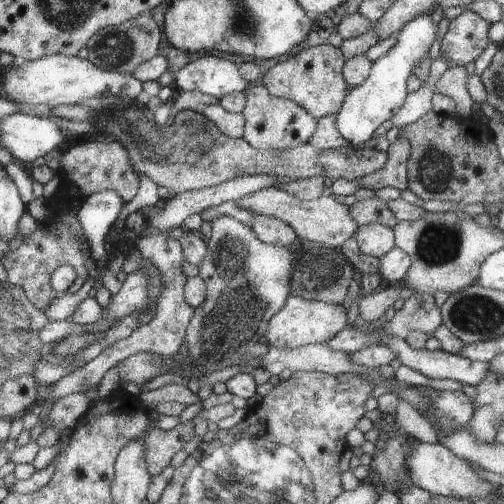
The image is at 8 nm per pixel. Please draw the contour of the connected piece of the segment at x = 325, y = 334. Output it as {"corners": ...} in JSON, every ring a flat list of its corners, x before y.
{"corners":[[292,296,288,304,279,313,276,313,271,321,270,328,265,334,266,340,268,340,266,344,292,350,298,347,327,343,341,330,346,329,347,325,348,314,343,305,336,306,330,302]]}

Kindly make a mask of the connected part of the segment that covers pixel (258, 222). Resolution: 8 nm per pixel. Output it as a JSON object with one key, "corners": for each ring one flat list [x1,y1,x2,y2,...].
{"corners":[[256,216,250,223,251,228,263,243,274,246,290,246,297,243,298,235,288,223,268,216]]}

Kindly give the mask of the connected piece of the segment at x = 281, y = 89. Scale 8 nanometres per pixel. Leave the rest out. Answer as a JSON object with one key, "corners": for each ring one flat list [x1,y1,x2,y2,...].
{"corners":[[330,43,320,44,302,50,300,54,278,60,267,70,260,82,267,88,271,95,278,98,287,98,305,108,314,118,334,116,343,108,347,98,348,82,343,74,343,66,346,64,343,51]]}

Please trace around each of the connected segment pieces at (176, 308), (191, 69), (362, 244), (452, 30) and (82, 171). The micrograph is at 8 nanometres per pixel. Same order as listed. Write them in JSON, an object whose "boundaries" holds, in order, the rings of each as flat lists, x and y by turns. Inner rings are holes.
{"boundaries":[[[162,231,162,234,152,234,152,236,142,234,134,242,134,246,140,249,144,260,152,262,156,266,160,276,162,276,162,292,158,296,158,306,156,306,156,312,153,313,154,318,148,324,140,325,136,328,128,338,120,340,118,344,114,344,114,346,104,350,90,364,65,376,60,382,54,383,48,398,57,401,59,398,64,398,64,396,75,394,76,392,87,393,92,388,98,388,99,386,94,385,94,383,102,380,108,374,110,368,114,368,120,362,128,360,136,352,146,351,163,356,174,356,180,350,180,346,184,344,186,329,194,316,195,308,192,308,184,298,184,284,186,284,188,277,182,272,182,262,185,260,182,244,180,244,179,240,170,238,166,231]],[[213,55,201,56,180,68,174,73,173,82,173,87,181,92,200,91,219,99,253,85,240,74,239,65]],[[368,223,361,225,355,234,359,249,375,258,383,257,394,249,395,230,393,227,384,226,380,223]],[[467,8,460,16,450,21,448,31,442,38,440,56,448,60,450,67,465,66,488,44,490,24]],[[88,137,86,142,70,148,60,159,61,173,65,175,64,183,52,197,54,201,48,204,48,216,38,222,38,230,27,236,20,248,8,251,1,261,8,272,8,281,24,286,32,302,42,310,55,298,78,292,91,276,86,262,88,259,94,259,92,244,86,236,82,220,78,218,78,211,82,210,84,202,102,190,118,190,128,204,138,194,140,186,136,178,138,174,134,172,131,158,128,158,128,148,121,142],[66,264,75,268,77,278,66,292,59,292,52,286,51,278,58,268]]]}

